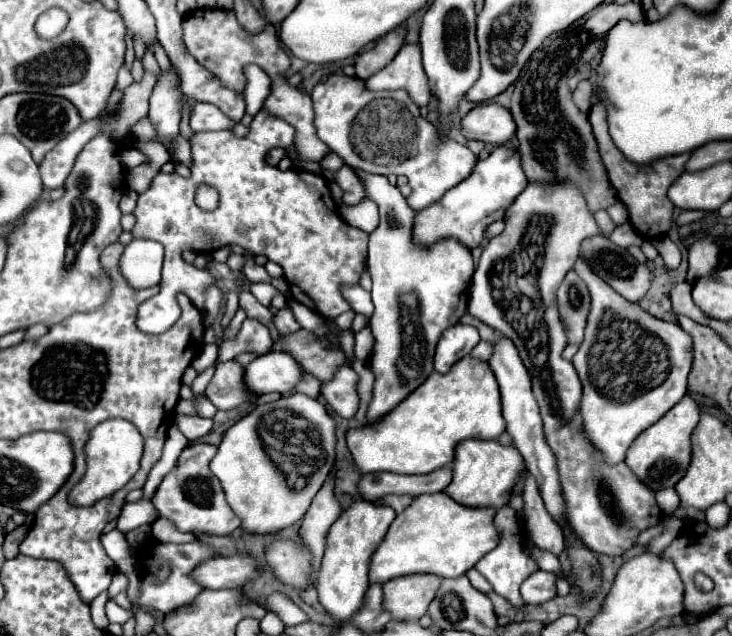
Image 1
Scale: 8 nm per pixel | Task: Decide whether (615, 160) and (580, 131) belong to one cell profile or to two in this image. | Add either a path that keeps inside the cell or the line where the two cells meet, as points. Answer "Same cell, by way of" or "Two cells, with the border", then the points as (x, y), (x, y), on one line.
Two cells, with the border (588, 114), (603, 165), (605, 166), (609, 181), (616, 191), (618, 200)

